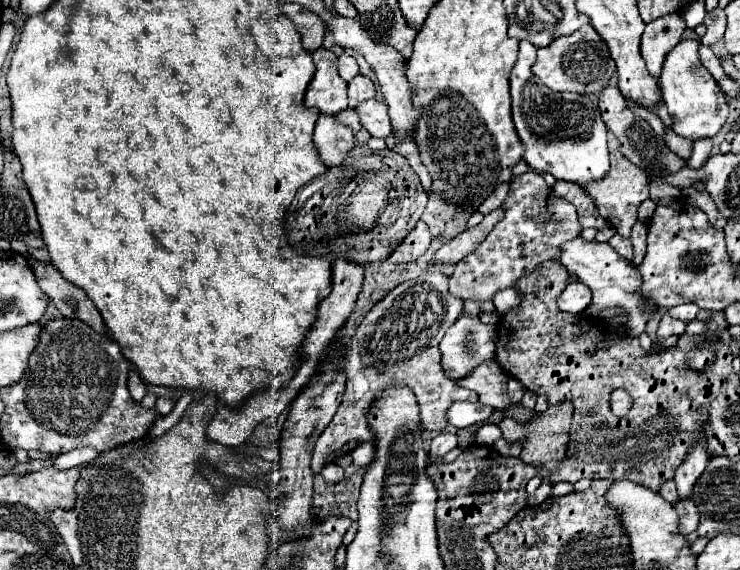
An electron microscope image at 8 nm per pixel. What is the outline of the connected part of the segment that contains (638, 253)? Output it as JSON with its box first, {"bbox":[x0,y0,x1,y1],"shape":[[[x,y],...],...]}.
{"bbox":[631,222,647,264],"shape":[[[637,222],[633,226],[633,232],[631,232],[631,244],[633,244],[633,264],[641,264],[645,252],[647,252],[647,224],[643,222]]]}

